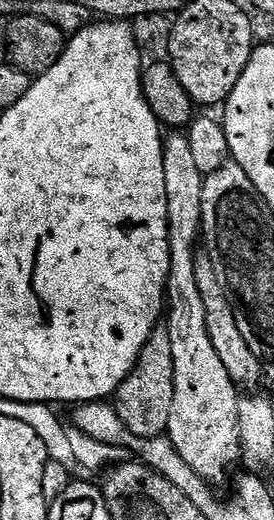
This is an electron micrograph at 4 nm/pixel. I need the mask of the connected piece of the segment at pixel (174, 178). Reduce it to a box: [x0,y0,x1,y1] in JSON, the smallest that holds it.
[163,133,241,485]

